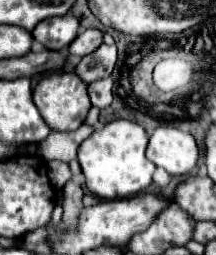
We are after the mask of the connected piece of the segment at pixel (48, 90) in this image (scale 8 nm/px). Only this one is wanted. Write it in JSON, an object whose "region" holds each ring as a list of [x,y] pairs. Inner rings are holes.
{"region":[[[54,71],[54,73],[42,75],[42,79],[34,87],[34,103],[40,109],[46,123],[56,131],[78,129],[84,123],[84,119],[92,107],[90,97],[88,97],[88,85],[74,71],[72,73]]]}

